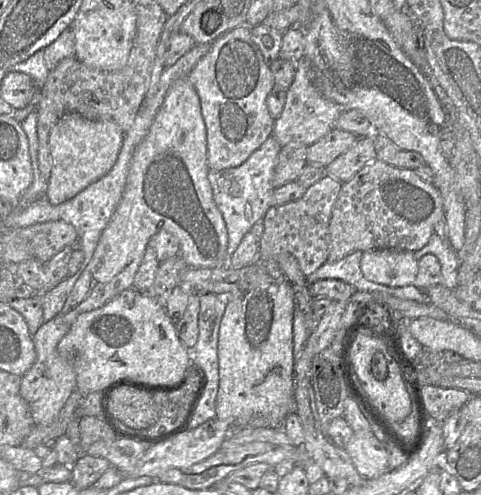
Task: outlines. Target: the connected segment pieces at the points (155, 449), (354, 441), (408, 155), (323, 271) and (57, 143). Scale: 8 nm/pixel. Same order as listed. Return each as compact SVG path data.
M214 418L196 428L184 429L177 435L161 443L152 445L131 471L121 472L124 474L124 477L139 478L148 476L156 478L165 470L189 468L216 453L230 433L232 433L232 427L227 422Z
M372 431L369 434L354 433L344 449L351 458L357 472L365 479L375 479L389 471L388 451L375 437Z
M374 134L374 145L377 158L394 167L415 170L426 165L418 152L403 150L384 134Z
M355 251L343 259L337 262L326 261L322 266L320 266L316 271L306 277L308 284L314 283L322 279L338 279L343 282L346 282L357 289L359 292L368 292L368 293L380 293L375 292L374 285L375 282L367 280L361 271L360 261L362 257L361 251Z
M76 113L62 115L49 135L51 175L46 191L49 202L62 204L105 176L117 160L124 135L111 121L89 120Z

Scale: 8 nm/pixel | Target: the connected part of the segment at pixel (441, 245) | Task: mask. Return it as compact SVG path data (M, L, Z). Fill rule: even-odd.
M434 232L429 242L422 249L414 252L414 256L417 260L426 254L433 254L440 262L440 284L454 290L458 286L459 260L456 252L450 246L449 241L440 238Z

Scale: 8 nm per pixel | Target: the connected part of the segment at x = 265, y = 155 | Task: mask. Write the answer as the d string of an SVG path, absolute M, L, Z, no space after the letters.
M271 134L268 139L240 166L223 170L208 170L214 202L222 214L228 234L228 246L224 264L220 268L232 268L231 257L244 235L263 219L270 207L275 188L273 176L282 146Z

